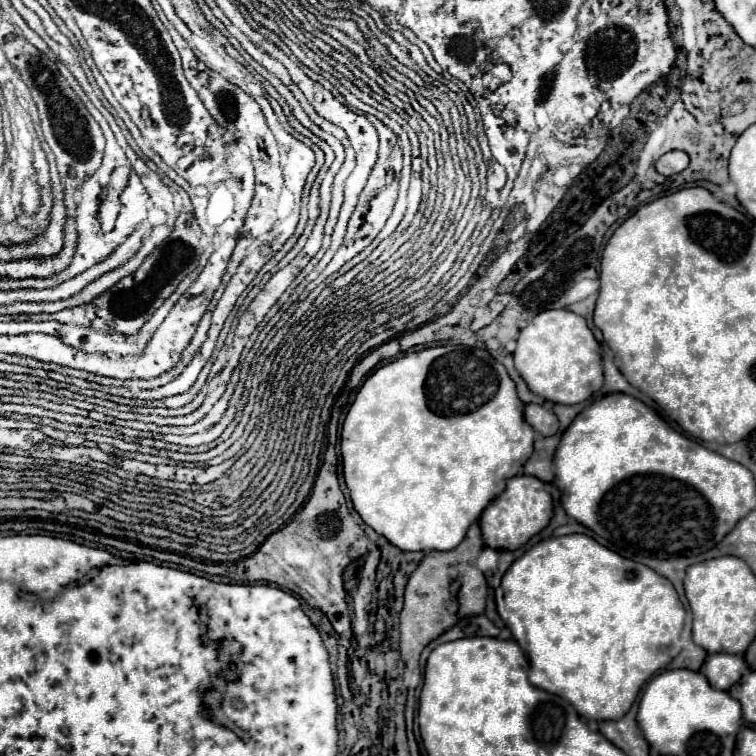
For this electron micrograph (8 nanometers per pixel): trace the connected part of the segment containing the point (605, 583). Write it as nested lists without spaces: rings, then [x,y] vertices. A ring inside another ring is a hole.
[[[564,535],[560,537],[550,537],[536,543],[532,549],[528,549],[520,559],[516,559],[510,569],[504,573],[500,586],[495,590],[495,602],[497,612],[501,619],[505,620],[505,624],[510,629],[512,637],[522,651],[528,657],[530,663],[530,683],[560,695],[562,699],[568,699],[580,717],[584,719],[594,719],[594,721],[616,721],[620,717],[626,715],[626,711],[632,707],[636,695],[640,693],[642,685],[660,669],[664,669],[678,653],[680,653],[680,633],[684,627],[684,617],[686,617],[686,609],[682,605],[682,601],[678,599],[676,589],[672,587],[672,583],[668,583],[668,579],[664,579],[662,575],[658,575],[656,571],[652,571],[650,567],[636,563],[632,559],[626,559],[606,547],[602,547],[600,543],[596,543],[592,537],[588,535]]]

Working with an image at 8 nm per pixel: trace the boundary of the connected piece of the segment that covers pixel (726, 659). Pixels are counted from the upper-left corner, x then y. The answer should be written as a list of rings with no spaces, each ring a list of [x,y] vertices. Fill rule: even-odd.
[[[714,653],[708,655],[700,673],[708,679],[708,683],[720,691],[728,691],[746,671],[746,663],[742,655],[730,653]]]

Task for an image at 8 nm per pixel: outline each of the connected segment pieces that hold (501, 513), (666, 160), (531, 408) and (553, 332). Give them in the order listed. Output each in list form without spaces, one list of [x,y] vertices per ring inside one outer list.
[[[516,475],[508,479],[506,489],[498,495],[482,513],[480,527],[484,535],[484,543],[492,549],[518,549],[530,537],[540,533],[552,515],[552,497],[546,491],[544,483],[532,475]]]
[[[670,151],[656,161],[656,171],[668,177],[668,175],[676,175],[684,171],[688,163],[690,163],[690,157],[684,151]]]
[[[526,405],[524,407],[524,417],[528,421],[528,425],[540,433],[540,435],[554,435],[558,431],[558,417],[544,409],[542,405]]]
[[[552,309],[538,313],[518,337],[518,347],[512,353],[514,367],[526,381],[528,389],[546,401],[574,405],[590,399],[604,383],[602,357],[598,353],[598,341],[588,329],[584,317],[566,311]]]

